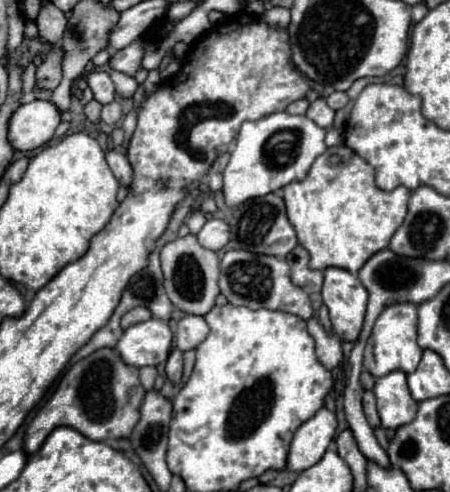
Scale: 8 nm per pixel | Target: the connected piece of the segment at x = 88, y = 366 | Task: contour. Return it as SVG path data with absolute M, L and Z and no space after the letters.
M99 349L75 363L59 381L57 391L37 411L25 433L25 453L33 455L45 443L55 427L73 427L91 441L131 437L135 423L139 423L139 407L145 391L139 383L139 369L125 365L115 349Z

